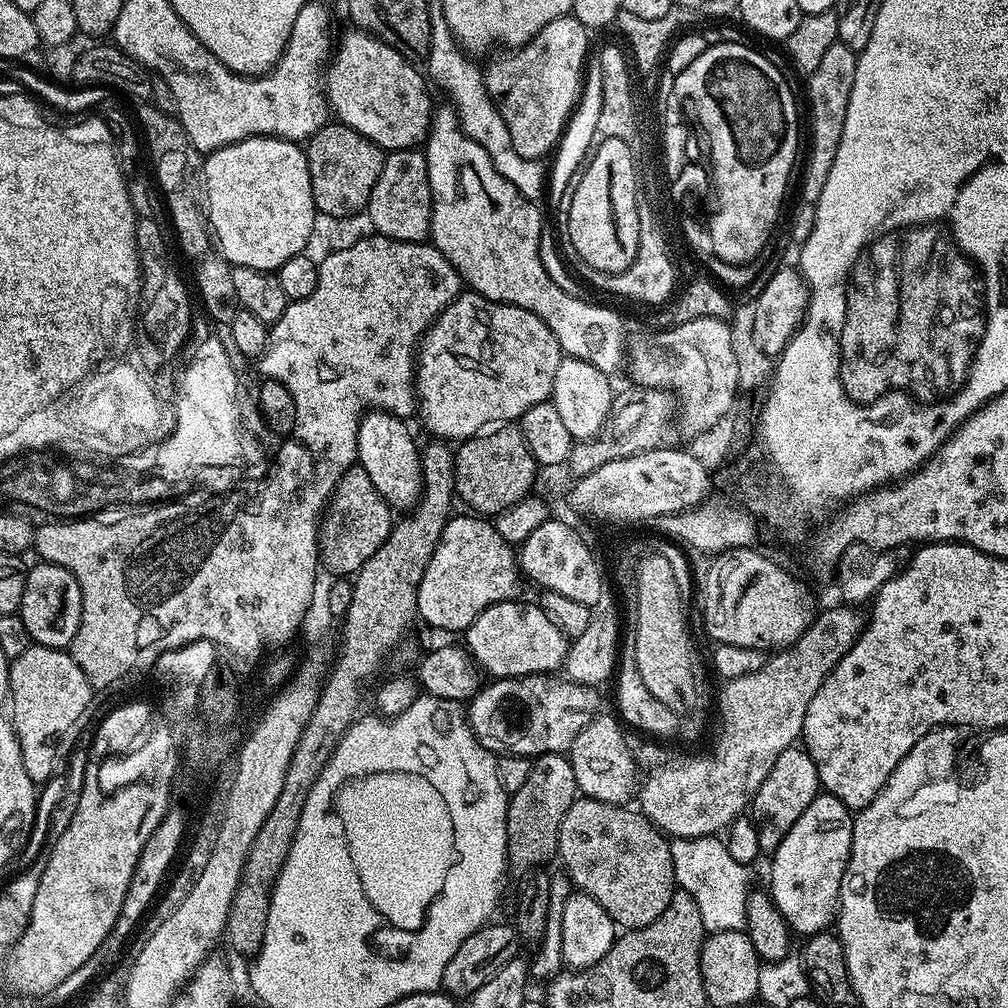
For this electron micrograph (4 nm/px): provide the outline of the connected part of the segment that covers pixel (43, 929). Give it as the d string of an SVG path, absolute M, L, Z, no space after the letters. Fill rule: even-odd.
M82 780L82 794L78 798L78 810L62 838L54 842L50 862L42 870L42 882L38 882L38 895L34 898L34 910L30 922L19 943L16 944L20 960L20 972L26 974L31 983L44 983L62 974L74 974L74 970L102 946L110 934L114 922L118 922L122 902L126 902L126 890L134 878L138 858L162 818L170 810L170 796L164 792L147 790L145 786L120 792L119 798L104 800L101 792L96 792L97 780Z

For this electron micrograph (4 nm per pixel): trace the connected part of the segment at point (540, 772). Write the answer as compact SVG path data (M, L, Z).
M548 752L535 757L530 766L530 778L522 787L508 797L508 858L513 869L530 870L547 865L547 860L557 855L559 827L563 816L578 797L574 766L562 752Z

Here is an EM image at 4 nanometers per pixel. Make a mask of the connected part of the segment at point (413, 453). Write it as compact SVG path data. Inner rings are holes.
M368 410L360 418L360 429L356 439L356 455L359 467L370 474L370 482L382 494L382 498L393 509L408 510L420 499L424 487L420 473L421 449L405 421L391 412Z

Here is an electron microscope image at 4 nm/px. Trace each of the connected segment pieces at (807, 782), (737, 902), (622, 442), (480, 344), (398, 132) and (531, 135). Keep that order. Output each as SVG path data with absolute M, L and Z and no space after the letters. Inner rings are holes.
M793 746L778 754L770 774L766 774L766 782L758 786L750 805L750 819L756 825L761 853L771 854L776 851L782 838L790 834L790 826L794 826L794 822L802 818L802 810L806 810L810 802L814 802L814 798L820 791L818 770L810 754L804 751L803 747Z
M699 836L697 840L677 840L671 841L673 854L673 874L675 883L686 893L692 896L692 900L698 906L702 914L702 922L709 933L725 932L726 930L741 931L748 923L748 885L749 869L738 863L732 857L731 847L724 844L716 836Z
M632 386L629 392L615 393L612 409L604 429L595 440L581 440L573 443L572 452L568 455L568 468L573 477L579 478L586 474L594 474L598 466L606 466L606 462L614 462L618 458L630 458L634 454L642 454L659 448L671 448L676 441L676 412L678 416L678 396L667 388L641 388Z
M461 291L428 329L418 352L416 389L419 411L424 411L424 424L438 435L435 437L463 442L489 426L519 421L530 406L543 404L551 397L561 359L558 338L554 338L542 318L513 304L488 300L474 291Z
M353 30L340 40L340 49L328 68L328 77L323 77L322 91L328 101L331 115L339 123L350 126L358 134L362 134L379 148L395 150L397 148L416 148L427 137L432 127L434 103L428 97L428 88L424 85L426 76L415 68L409 57L394 50L386 42L365 30Z
M569 14L560 16L554 22L547 24L532 40L513 47L511 50L500 50L497 56L492 56L482 68L484 86L488 95L496 103L496 108L506 122L506 130L510 130L510 138L514 142L514 150L527 160L540 160L551 153L559 145L565 128L568 127L568 117L572 115L577 100L582 91L582 77L586 71L586 57L589 55L589 29L584 28Z

